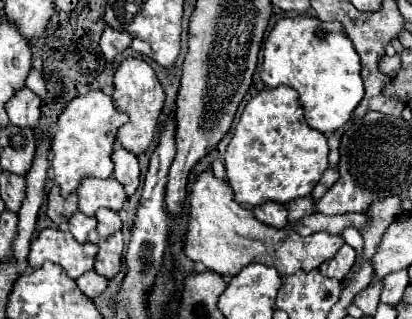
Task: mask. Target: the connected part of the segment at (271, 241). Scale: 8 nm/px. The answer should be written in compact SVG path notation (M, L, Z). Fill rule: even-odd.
M204 171L192 185L190 195L190 225L184 241L186 255L192 261L204 263L210 271L226 277L238 275L250 263L266 263L278 269L282 277L296 273L298 269L310 271L332 259L344 245L340 235L312 233L308 237L298 235L294 229L274 229L256 221L254 213L234 201L234 193L226 181L214 177L212 171Z

